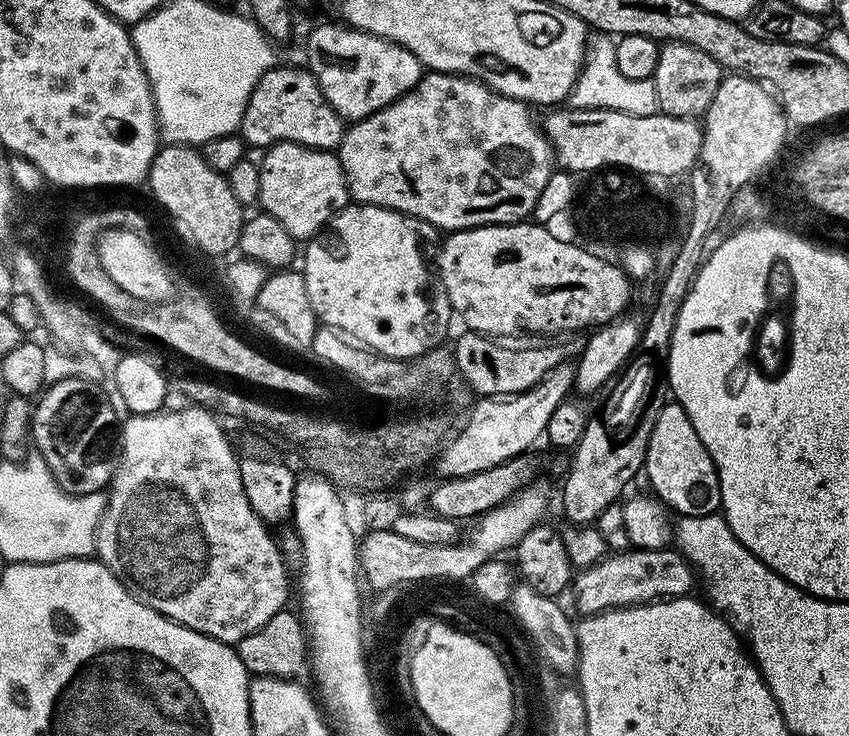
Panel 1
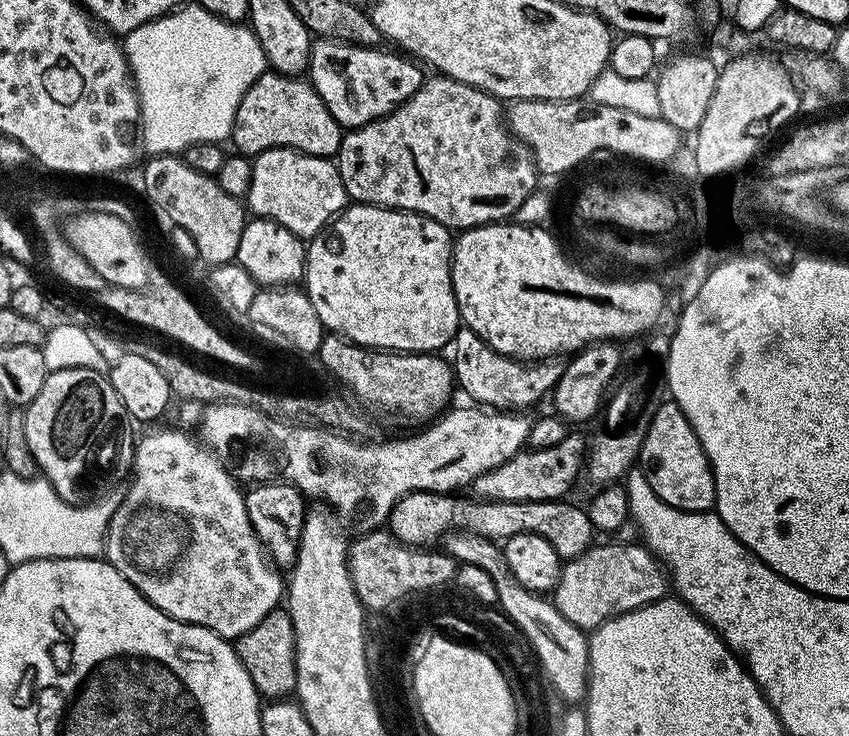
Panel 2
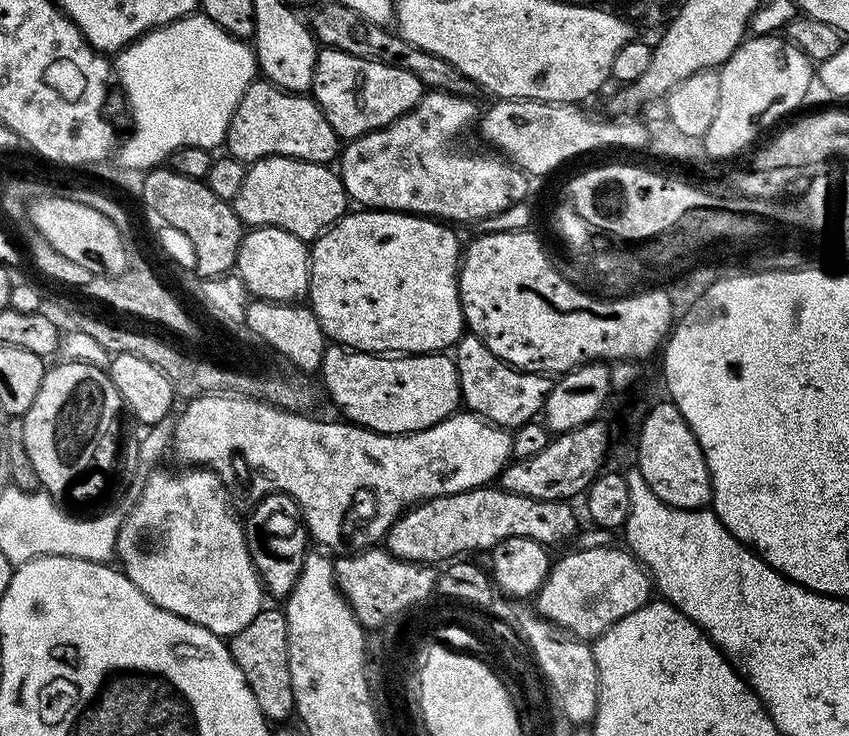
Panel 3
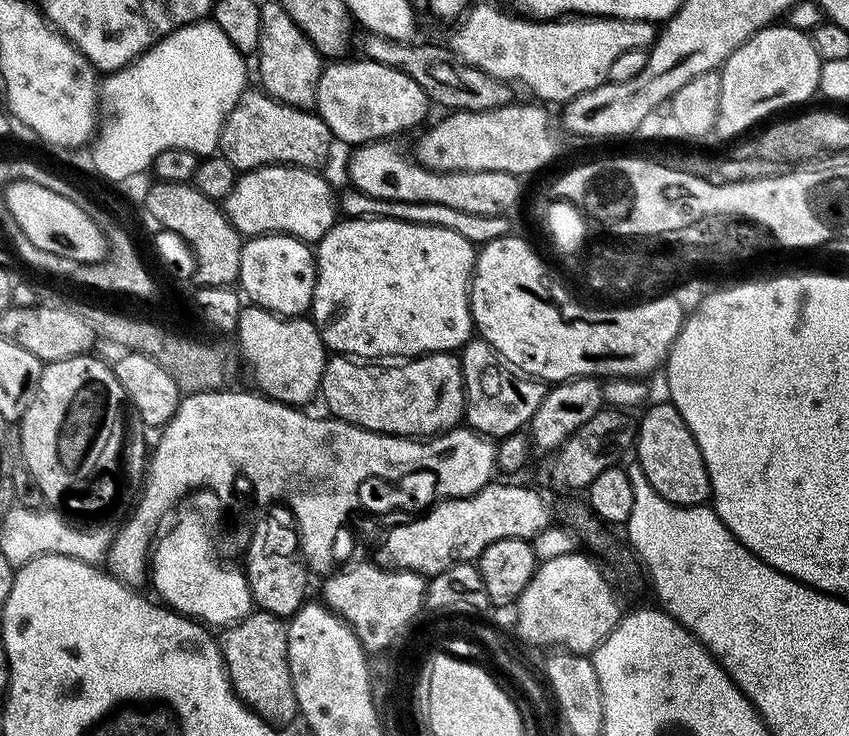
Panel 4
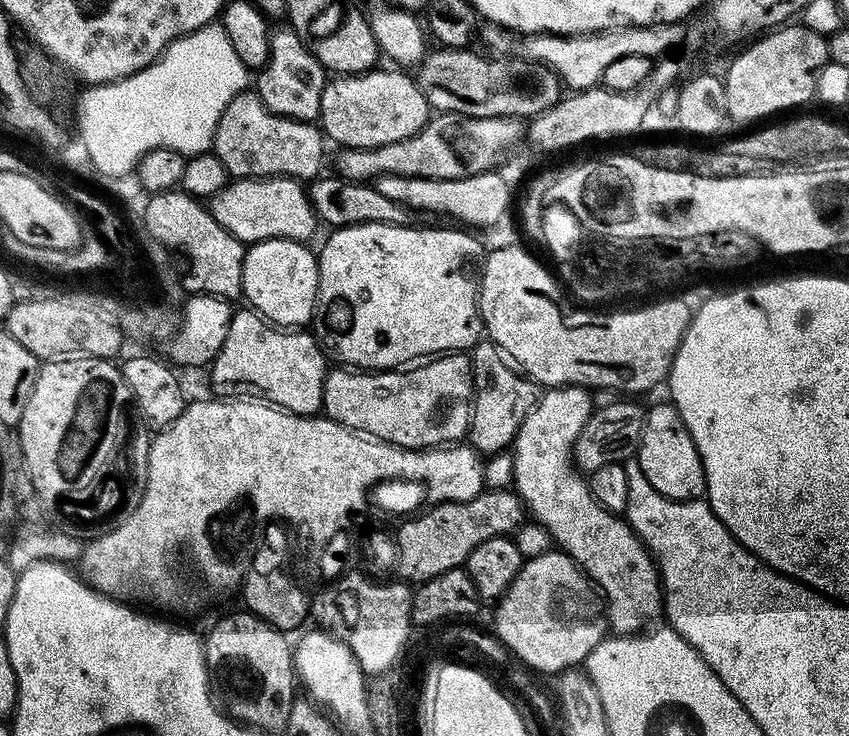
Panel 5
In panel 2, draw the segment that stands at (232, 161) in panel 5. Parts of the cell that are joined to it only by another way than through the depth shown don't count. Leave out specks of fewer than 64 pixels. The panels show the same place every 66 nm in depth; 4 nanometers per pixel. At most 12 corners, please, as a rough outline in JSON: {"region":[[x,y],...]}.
{"region":[[266,70],[230,144],[332,158],[344,132],[303,75]]}

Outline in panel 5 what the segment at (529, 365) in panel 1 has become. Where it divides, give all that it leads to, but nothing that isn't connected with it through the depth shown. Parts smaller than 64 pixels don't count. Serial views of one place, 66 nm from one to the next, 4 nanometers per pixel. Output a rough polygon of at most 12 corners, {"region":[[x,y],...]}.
{"region":[[493,340],[470,359],[476,396],[467,443],[515,441],[541,385]]}

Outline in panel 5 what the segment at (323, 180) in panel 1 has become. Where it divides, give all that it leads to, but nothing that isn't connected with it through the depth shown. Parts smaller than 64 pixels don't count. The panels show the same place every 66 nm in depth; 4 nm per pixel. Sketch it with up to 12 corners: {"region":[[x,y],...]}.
{"region":[[290,176],[233,179],[209,197],[248,246],[308,242],[309,189]]}

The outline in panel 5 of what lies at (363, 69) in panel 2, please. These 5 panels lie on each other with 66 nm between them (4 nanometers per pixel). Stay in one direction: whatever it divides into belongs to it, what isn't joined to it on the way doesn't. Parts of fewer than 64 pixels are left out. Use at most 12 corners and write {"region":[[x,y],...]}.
{"region":[[407,71],[336,76],[318,121],[344,148],[422,130],[430,109]]}

